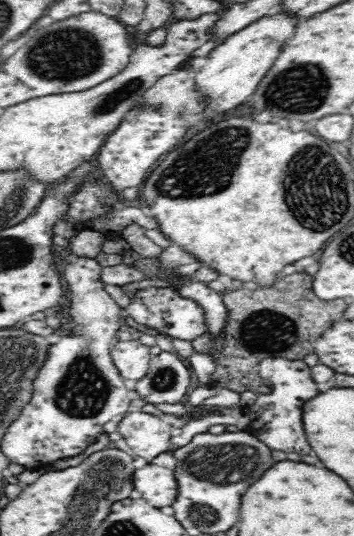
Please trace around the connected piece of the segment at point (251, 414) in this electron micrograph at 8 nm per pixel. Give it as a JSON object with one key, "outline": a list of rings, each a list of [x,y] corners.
{"outline":[[[269,357],[260,363],[262,378],[272,383],[273,390],[269,394],[263,391],[251,405],[242,407],[250,419],[249,431],[252,436],[266,444],[271,450],[278,449],[286,453],[308,455],[311,447],[305,435],[303,413],[306,400],[319,394],[316,380],[312,377],[311,368],[306,361],[296,361],[283,357]]]}

